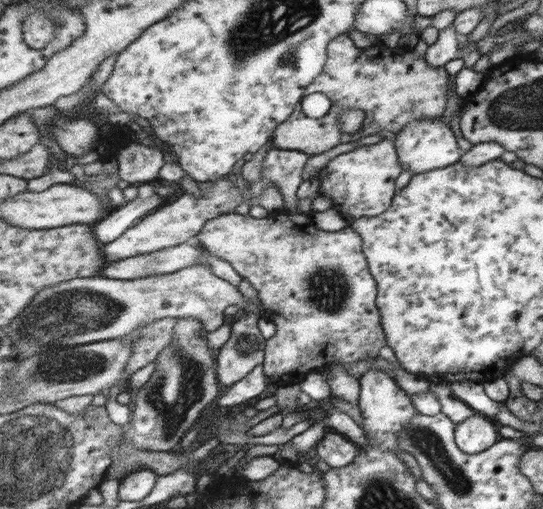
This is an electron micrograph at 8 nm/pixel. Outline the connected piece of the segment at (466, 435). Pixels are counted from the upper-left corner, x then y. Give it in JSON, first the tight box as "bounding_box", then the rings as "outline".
{"bounding_box":[456,413,497,454],"outline":[[[476,413],[463,423],[456,424],[456,440],[463,453],[475,454],[497,443],[497,427],[493,420]]]}

